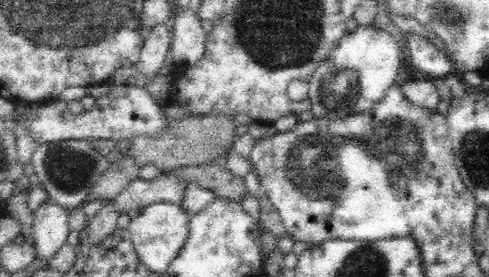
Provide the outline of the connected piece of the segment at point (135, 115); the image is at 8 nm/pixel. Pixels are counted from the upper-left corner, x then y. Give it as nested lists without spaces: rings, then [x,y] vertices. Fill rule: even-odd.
[[[124,84],[114,86],[114,90],[107,97],[100,97],[97,107],[85,111],[80,115],[73,115],[65,101],[52,100],[28,104],[29,110],[35,112],[33,116],[33,130],[42,140],[62,140],[62,139],[88,139],[104,138],[118,141],[126,138],[128,134],[136,132],[154,132],[158,126],[168,124],[161,113],[162,108],[157,106],[148,92],[138,86]]]

